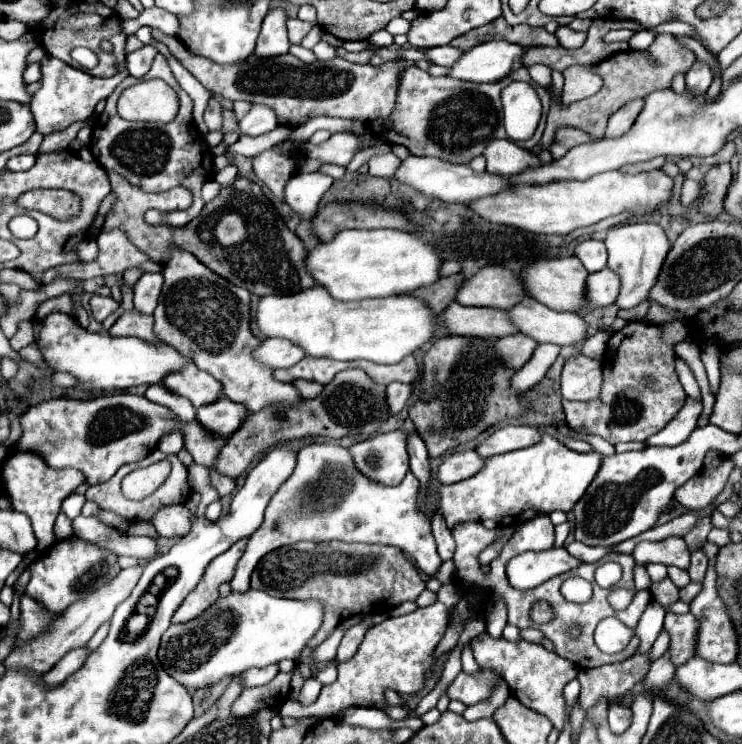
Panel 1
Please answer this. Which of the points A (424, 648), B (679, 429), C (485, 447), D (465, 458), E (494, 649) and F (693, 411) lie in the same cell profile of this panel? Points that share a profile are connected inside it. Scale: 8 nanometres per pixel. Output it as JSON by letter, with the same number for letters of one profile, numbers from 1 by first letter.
{"A":1,"B":2,"C":3,"D":4,"E":5,"F":2}

